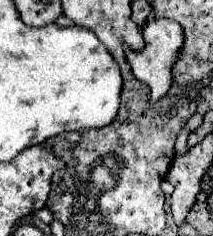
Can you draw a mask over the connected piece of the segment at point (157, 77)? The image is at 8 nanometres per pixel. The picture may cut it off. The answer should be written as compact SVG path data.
M149 17L149 21L145 21L145 25L141 27L141 33L143 33L143 39L145 39L145 47L141 51L133 51L133 49L125 49L127 53L127 61L131 65L131 71L133 75L149 85L151 89L151 97L149 97L149 103L155 105L163 95L167 95L169 87L171 87L171 65L175 63L177 55L179 55L179 49L183 45L183 29L181 25L177 25L175 21L171 19L157 19L157 17Z

